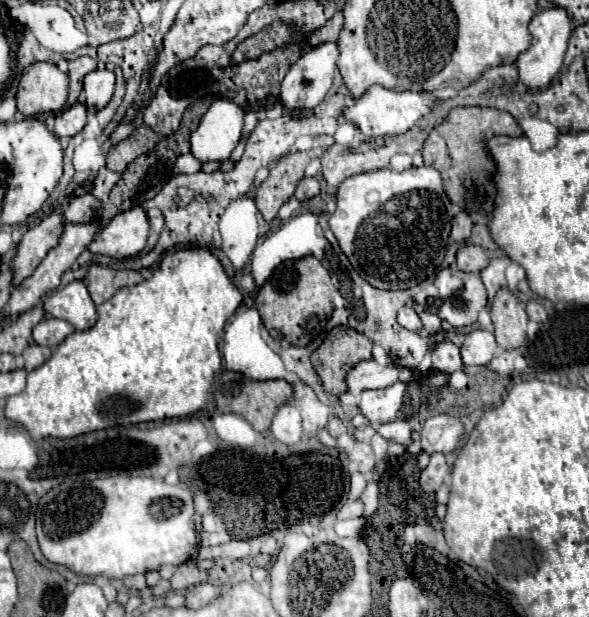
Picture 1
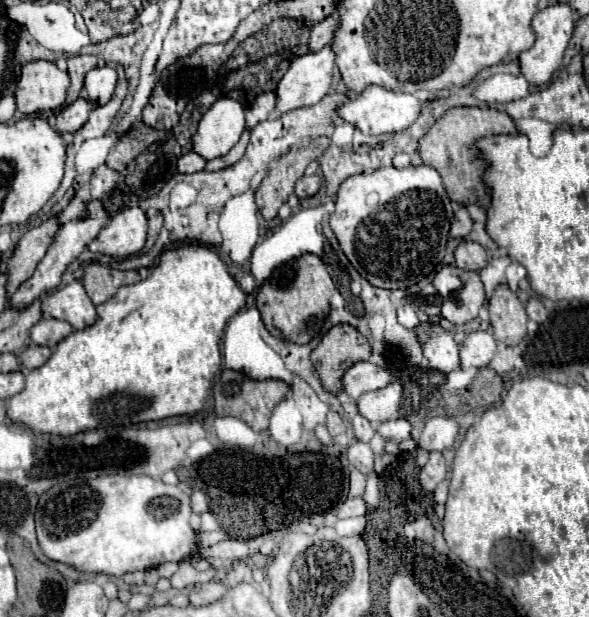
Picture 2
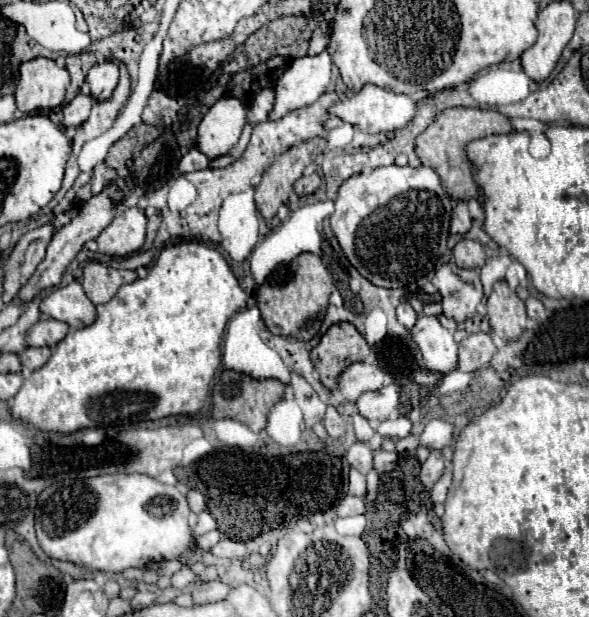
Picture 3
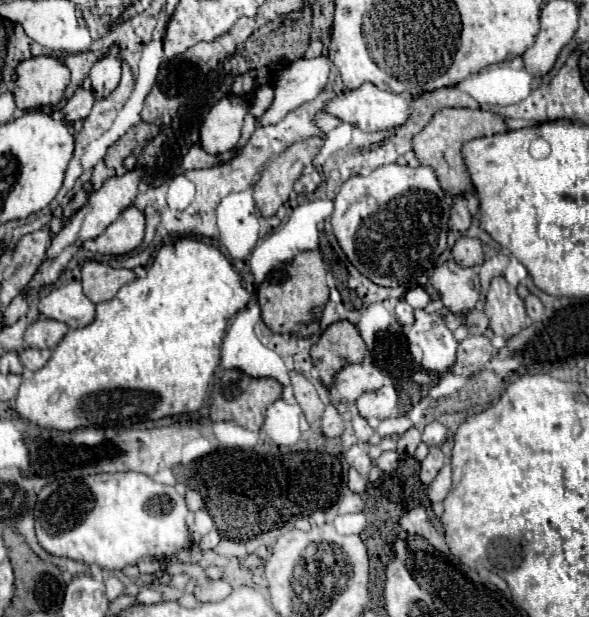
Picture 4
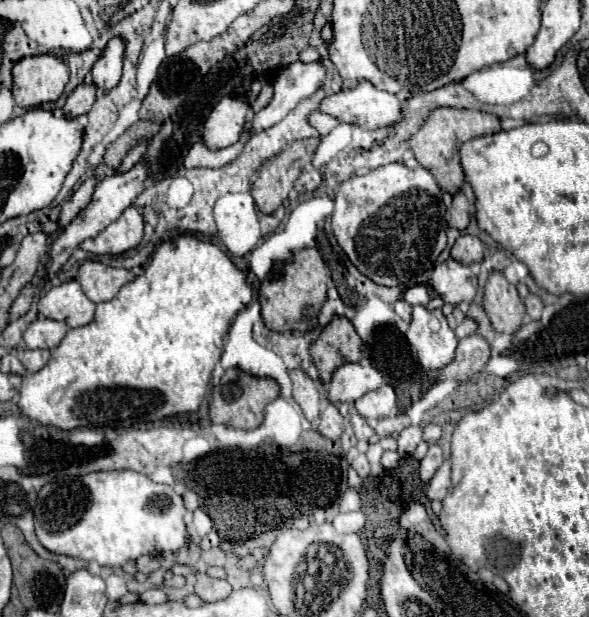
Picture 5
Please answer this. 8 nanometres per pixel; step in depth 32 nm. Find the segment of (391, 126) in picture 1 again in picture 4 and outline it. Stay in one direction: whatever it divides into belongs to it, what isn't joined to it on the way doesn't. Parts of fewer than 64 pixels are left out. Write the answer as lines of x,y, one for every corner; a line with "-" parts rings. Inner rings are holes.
364,82
360,88
344,90
342,94
328,100
324,106
324,112
340,118
342,122
354,124
366,132
376,132
376,130
388,130
388,128
404,124
404,120
408,118
408,112
410,112
410,98
378,90
374,84

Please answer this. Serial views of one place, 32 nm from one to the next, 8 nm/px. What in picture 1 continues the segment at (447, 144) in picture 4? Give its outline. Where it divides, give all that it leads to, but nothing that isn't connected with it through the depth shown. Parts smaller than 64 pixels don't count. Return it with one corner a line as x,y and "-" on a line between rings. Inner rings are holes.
454,108
442,124
432,128
430,136
426,138
422,146
422,158
426,166
436,168
442,174
444,180
444,190
448,198
458,204
462,210
480,210
486,216
492,210
496,188
492,184
492,174
494,174
494,162
488,156
486,148
482,146
482,140
496,136
496,134
506,134
506,136
520,136
522,130
518,122
508,116
508,112
500,112
496,108

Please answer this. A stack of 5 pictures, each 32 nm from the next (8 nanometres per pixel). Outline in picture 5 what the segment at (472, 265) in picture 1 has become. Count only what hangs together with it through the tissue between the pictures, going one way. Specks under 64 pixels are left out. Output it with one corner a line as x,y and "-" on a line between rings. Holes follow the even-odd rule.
460,234
456,244
452,246
452,258
460,260
462,264
480,262
484,256
484,244
480,238
470,234

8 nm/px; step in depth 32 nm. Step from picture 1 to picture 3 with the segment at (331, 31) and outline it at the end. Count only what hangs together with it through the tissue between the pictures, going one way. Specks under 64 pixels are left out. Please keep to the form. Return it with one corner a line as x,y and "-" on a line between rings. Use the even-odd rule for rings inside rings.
314,34
312,36
312,40
310,40
310,48
308,48
308,56
316,56
316,54
320,54
324,48
326,48
326,44
328,44
328,38
324,36
324,34

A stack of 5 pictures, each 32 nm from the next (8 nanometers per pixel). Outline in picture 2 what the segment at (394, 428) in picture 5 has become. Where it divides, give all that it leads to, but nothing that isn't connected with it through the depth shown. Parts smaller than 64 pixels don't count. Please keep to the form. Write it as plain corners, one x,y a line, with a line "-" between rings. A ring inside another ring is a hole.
406,418
382,422
376,430
380,436
384,436
386,440
392,440
392,442
402,442
402,440
410,438
410,422

